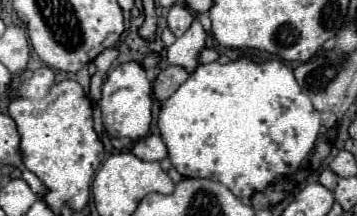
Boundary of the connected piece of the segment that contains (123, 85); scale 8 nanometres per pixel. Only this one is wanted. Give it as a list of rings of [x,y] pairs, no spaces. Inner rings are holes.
[[[131,61],[131,63],[117,65],[103,83],[103,95],[101,95],[99,105],[101,105],[103,127],[109,135],[127,137],[133,141],[143,139],[151,127],[153,95],[151,95],[151,83],[147,81],[147,75],[141,63]]]

